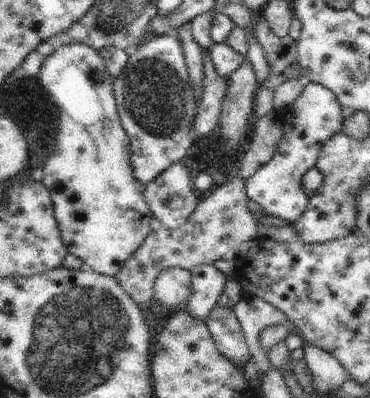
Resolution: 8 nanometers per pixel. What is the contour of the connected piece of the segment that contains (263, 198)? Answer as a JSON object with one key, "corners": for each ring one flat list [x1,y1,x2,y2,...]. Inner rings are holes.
{"corners":[[308,81,297,100,284,109,287,113,281,118,283,138,277,146,277,152,265,166,261,166,251,178,245,180,245,192,249,200,257,202,267,214,283,218,293,225,301,218,308,204,309,196,303,188,303,176,316,166,324,142,342,131,344,118,335,94,321,84]]}

